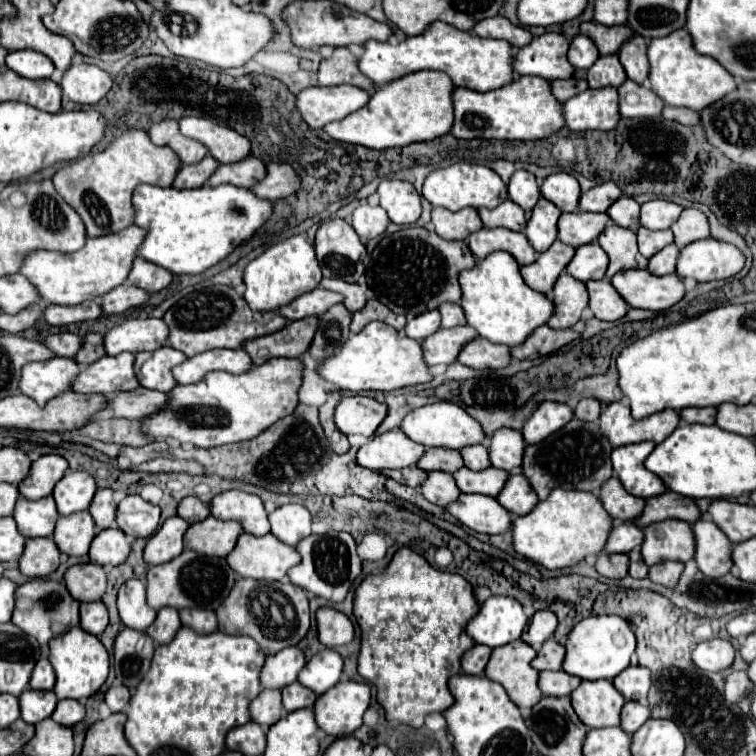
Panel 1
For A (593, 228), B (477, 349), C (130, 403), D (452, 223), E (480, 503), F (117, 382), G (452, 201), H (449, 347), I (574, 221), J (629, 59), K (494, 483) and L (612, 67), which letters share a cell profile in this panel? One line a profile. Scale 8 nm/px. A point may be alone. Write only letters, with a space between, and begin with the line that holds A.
A I
B
C
D
E
F
G
H
J
K
L

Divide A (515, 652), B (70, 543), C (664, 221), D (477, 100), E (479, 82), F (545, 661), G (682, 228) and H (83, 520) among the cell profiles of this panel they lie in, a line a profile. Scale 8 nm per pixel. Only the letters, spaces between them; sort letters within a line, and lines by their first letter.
A
B H
C
D
E
F
G

